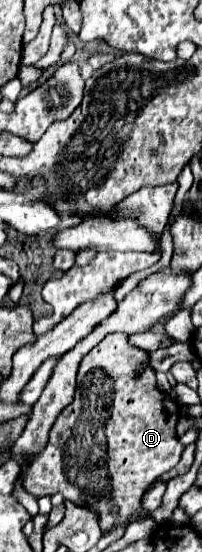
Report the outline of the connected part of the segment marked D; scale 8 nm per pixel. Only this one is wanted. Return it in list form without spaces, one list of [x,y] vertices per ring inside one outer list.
[[[112,333],[104,337],[80,363],[78,369],[78,383],[76,383],[76,399],[62,409],[54,427],[50,429],[50,437],[46,447],[32,455],[26,471],[22,475],[22,485],[34,497],[50,497],[58,493],[58,487],[80,487],[94,495],[102,495],[100,501],[80,501],[74,503],[88,505],[90,509],[98,511],[102,531],[106,533],[116,523],[128,519],[140,505],[140,497],[146,487],[160,477],[162,473],[170,471],[178,465],[184,445],[178,441],[176,423],[180,419],[180,405],[164,395],[156,385],[154,371],[146,369],[140,377],[136,377],[136,367],[144,361],[146,353],[128,345],[124,333]]]

